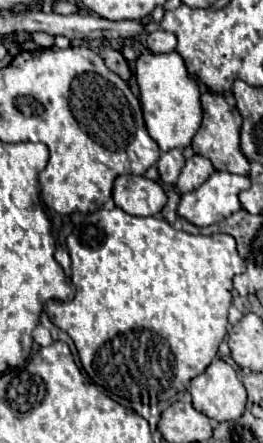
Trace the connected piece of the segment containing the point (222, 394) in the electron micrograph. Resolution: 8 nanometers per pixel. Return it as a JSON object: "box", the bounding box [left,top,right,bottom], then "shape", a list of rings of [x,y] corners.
{"box":[190,359,246,421],"shape":[[[214,359],[206,371],[190,383],[192,405],[216,421],[236,421],[246,407],[246,389],[236,371],[222,359]]]}

